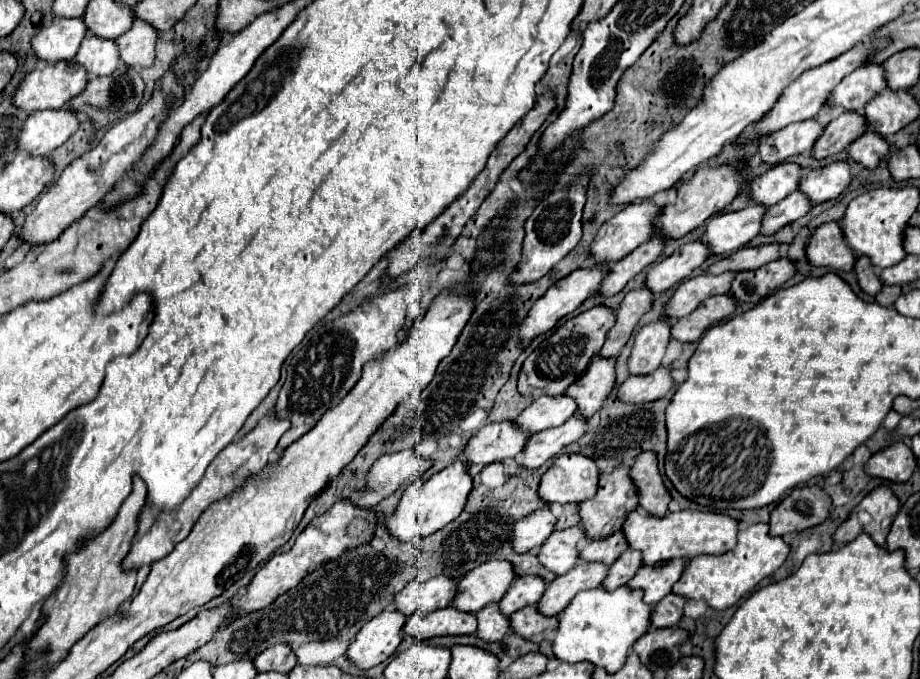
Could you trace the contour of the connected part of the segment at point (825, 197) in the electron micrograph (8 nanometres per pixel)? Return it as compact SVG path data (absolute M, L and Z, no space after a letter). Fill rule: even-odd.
M832 162L824 168L804 172L798 188L806 198L810 198L810 202L822 204L822 202L838 198L846 190L850 180L852 180L850 164Z

